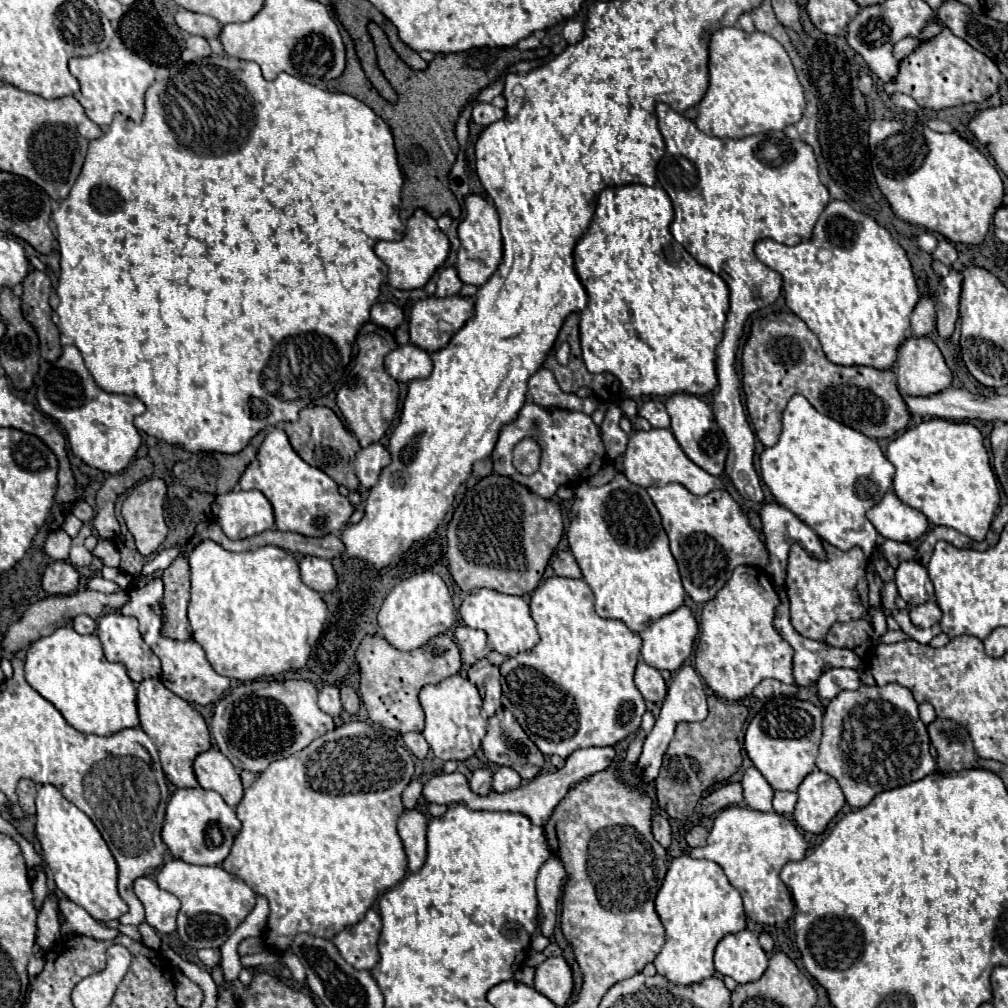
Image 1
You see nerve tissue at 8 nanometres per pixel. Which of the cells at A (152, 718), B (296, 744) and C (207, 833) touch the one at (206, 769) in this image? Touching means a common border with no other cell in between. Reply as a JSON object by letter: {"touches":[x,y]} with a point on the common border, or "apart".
{"A":{"touches":[193,762]},"B":{"touches":[223,754]},"C":{"touches":[219,795]}}

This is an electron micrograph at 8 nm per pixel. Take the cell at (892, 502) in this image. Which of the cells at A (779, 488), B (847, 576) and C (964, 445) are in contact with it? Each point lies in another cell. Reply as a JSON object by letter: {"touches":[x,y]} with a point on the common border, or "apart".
{"A":{"touches":[872,507]},"B":"apart","C":{"touches":[911,507]}}

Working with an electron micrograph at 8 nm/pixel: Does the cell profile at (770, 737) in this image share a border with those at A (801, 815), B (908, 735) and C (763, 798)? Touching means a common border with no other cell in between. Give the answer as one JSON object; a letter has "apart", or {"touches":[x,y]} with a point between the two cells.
{"A":{"touches":[803,779]},"B":{"touches":[820,739]},"C":{"touches":[764,778]}}

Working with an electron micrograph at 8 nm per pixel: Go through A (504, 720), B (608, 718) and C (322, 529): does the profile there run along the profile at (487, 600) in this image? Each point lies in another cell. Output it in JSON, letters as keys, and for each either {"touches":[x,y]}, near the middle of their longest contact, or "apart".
{"A":"apart","B":{"touches":[535,629]},"C":"apart"}

